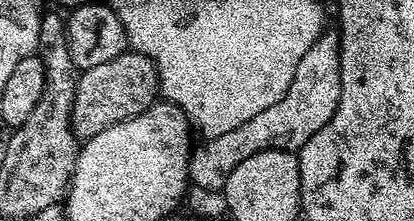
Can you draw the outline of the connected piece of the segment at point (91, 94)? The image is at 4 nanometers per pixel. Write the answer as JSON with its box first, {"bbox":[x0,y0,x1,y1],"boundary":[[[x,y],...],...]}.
{"bbox":[69,52,158,140],"boundary":[[[126,52],[115,56],[115,60],[107,60],[107,64],[95,64],[95,68],[80,71],[69,121],[74,134],[84,140],[141,114],[158,98],[157,67],[153,61],[142,54]]]}

